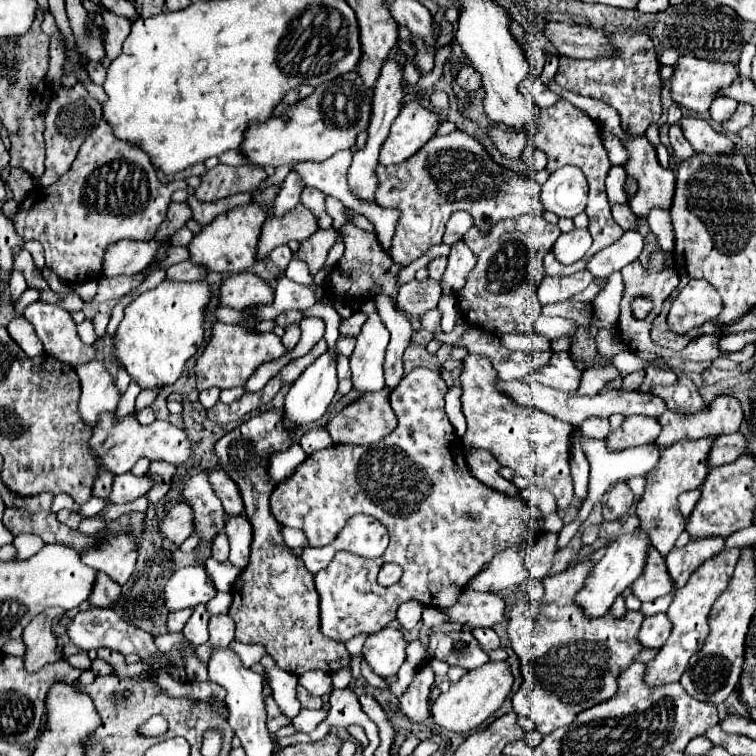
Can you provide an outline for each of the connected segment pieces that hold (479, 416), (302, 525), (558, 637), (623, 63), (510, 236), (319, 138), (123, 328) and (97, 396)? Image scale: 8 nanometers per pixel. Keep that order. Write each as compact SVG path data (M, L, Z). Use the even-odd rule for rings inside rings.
M467 355L463 359L463 371L461 371L461 403L463 403L463 415L467 419L467 431L463 435L463 443L469 443L471 447L487 449L491 451L501 465L511 467L517 475L533 481L539 487L549 489L557 499L557 509L567 511L573 503L573 477L569 467L571 457L571 437L575 427L571 423L565 423L561 419L553 419L553 415L545 415L543 411L537 411L535 407L521 407L509 399L503 391L497 391L497 371L493 371L493 363L485 359L485 355Z
M415 367L391 391L391 407L399 421L393 433L373 445L333 445L315 451L297 467L291 479L279 483L271 493L273 517L281 525L301 529L309 545L329 545L329 541L335 539L347 519L355 513L377 517L389 531L389 549L381 557L363 559L347 551L337 551L329 567L315 575L315 587L321 601L321 633L329 639L347 643L359 633L377 633L395 619L397 607L405 601L419 601L425 607L439 609L453 607L475 575L481 573L497 553L509 547L519 547L525 537L531 537L533 541L541 537L541 529L533 529L543 515L537 505L529 505L521 495L511 497L495 491L469 473L461 439L445 413L445 393L447 383L439 371ZM389 561L399 563L405 573L401 583L381 587L377 583L377 575L383 563Z
M581 561L575 567L567 567L563 573L549 575L543 579L545 597L537 621L531 621L527 601L521 595L509 611L507 633L513 651L519 655L521 675L523 675L523 685L513 695L513 707L517 715L529 717L535 723L535 729L543 735L549 735L551 731L573 723L573 719L581 711L593 707L595 703L603 703L605 699L611 699L617 693L617 679L621 671L625 671L625 667L635 663L635 657L643 651L641 645L637 643L637 631L641 629L641 623L645 619L641 611L627 611L625 617L621 619L617 619L611 611L605 613L601 619L585 619L585 615L581 615L581 607L573 603L573 595L581 591L581 583L585 583L585 575L589 575L589 567L593 567L591 561Z
M613 33L611 43L617 47L617 55L611 59L587 61L559 57L559 71L555 75L555 83L567 91L609 103L619 111L621 127L627 127L633 133L645 133L645 129L661 117L661 79L657 53L651 39L643 33Z
M505 219L495 223L487 235L471 227L463 235L463 241L475 253L477 265L469 273L465 287L457 291L457 303L463 317L491 335L531 331L539 317L537 287L545 277L543 257L551 251L559 235L561 229L549 225L545 219L533 219L519 227L517 219Z
M345 73L329 83L319 85L309 97L287 107L279 117L265 123L253 123L241 143L241 153L255 165L287 165L293 161L315 161L321 163L333 157L337 151L353 149L355 139L361 131L367 131L373 89L363 85L361 75ZM357 105L357 107L355 107Z
M163 279L155 289L139 295L127 309L117 329L115 359L127 369L127 373L143 387L165 387L175 383L189 357L203 343L203 323L209 309L211 285L207 281L173 281Z
M91 361L89 367L87 365L77 367L77 375L83 387L79 403L81 419L89 427L93 427L93 423L97 423L97 415L117 409L121 391L117 389L115 379L101 361Z

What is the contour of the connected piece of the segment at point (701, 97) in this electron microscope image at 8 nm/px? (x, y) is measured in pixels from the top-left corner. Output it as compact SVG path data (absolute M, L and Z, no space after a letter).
M683 55L673 67L673 77L671 77L671 89L673 89L673 101L687 107L693 113L704 113L709 110L713 99L719 95L721 89L727 89L735 77L739 75L737 65L729 63L715 63L707 59L697 59L693 55Z

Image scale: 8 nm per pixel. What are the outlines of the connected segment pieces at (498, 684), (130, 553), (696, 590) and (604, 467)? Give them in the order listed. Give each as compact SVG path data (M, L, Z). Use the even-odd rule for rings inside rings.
M491 661L479 669L467 671L467 675L463 675L459 683L453 683L451 689L447 693L441 693L437 701L433 703L431 713L433 713L435 723L457 733L475 729L503 705L505 697L511 693L513 681L515 677L507 661Z
M127 533L113 535L93 551L83 551L81 561L93 569L107 573L117 585L125 585L137 561L137 547Z
M727 549L727 551L713 555L713 559L707 559L701 567L697 567L697 571L693 571L693 575L689 577L685 587L675 591L673 603L667 609L667 615L673 623L673 631L671 631L667 643L661 647L659 655L647 663L645 679L649 685L663 685L663 683L679 681L689 663L689 657L693 657L705 645L705 639L709 637L709 611L711 611L713 603L717 601L717 597L725 591L731 575L733 575L735 563L739 559L737 555L739 555L739 549Z
M581 435L581 449L591 465L591 475L589 475L588 497L582 504L578 516L569 524L566 524L561 530L558 537L557 549L560 550L567 546L571 539L578 532L583 521L586 521L591 513L591 509L595 503L601 501L601 497L609 491L609 487L615 481L629 481L635 475L647 475L649 471L653 471L657 467L657 463L661 461L661 455L667 447L661 447L657 443L647 443L641 447L629 447L625 451L609 451L609 447L605 447L605 439L585 439L585 435Z

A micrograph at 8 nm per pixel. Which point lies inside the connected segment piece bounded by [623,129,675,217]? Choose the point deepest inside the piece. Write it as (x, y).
(656, 184)

